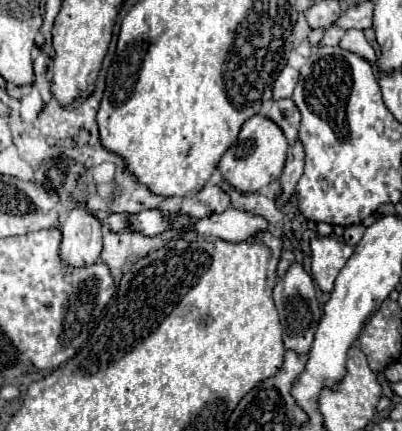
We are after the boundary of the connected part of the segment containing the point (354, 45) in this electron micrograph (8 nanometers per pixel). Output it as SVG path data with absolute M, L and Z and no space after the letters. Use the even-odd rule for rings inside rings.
M348 29L346 35L344 35L342 41L340 41L340 47L344 47L346 51L352 51L352 53L368 59L368 61L376 61L374 49L372 49L370 43L366 41L364 33L358 31L358 29Z

